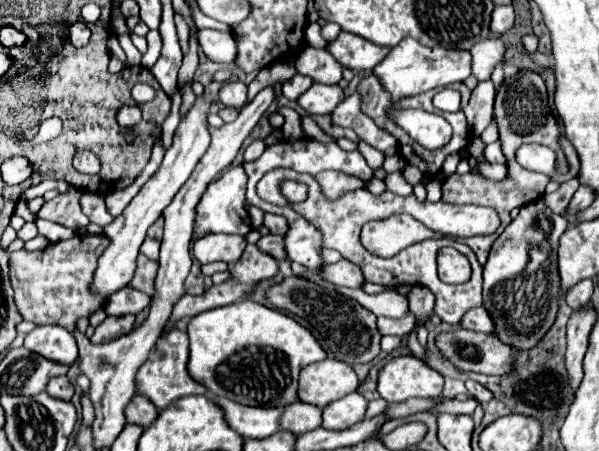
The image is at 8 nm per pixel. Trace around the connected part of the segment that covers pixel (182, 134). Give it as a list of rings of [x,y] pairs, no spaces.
[[[205,94],[197,96],[195,104],[189,108],[189,112],[185,114],[185,118],[181,120],[181,124],[177,128],[177,132],[173,136],[173,146],[167,150],[159,172],[141,188],[141,192],[133,198],[133,204],[129,204],[121,216],[117,216],[111,224],[103,226],[103,234],[107,234],[111,238],[111,244],[99,258],[99,266],[97,266],[95,280],[93,280],[93,292],[109,298],[117,290],[125,288],[127,282],[133,278],[139,246],[143,244],[143,240],[147,236],[147,228],[171,204],[173,196],[179,192],[179,188],[191,176],[193,168],[197,166],[197,162],[201,160],[201,156],[207,152],[207,148],[211,144],[211,136],[209,136],[209,128],[207,128],[209,126],[207,124],[209,110],[211,110],[211,100]]]

